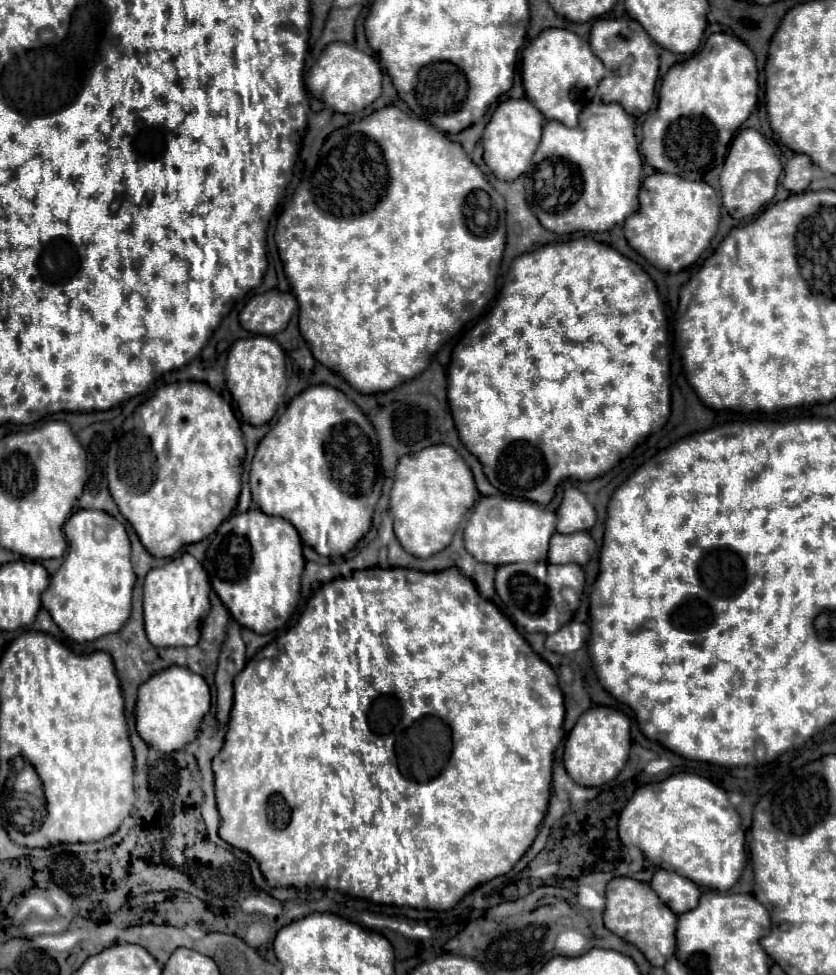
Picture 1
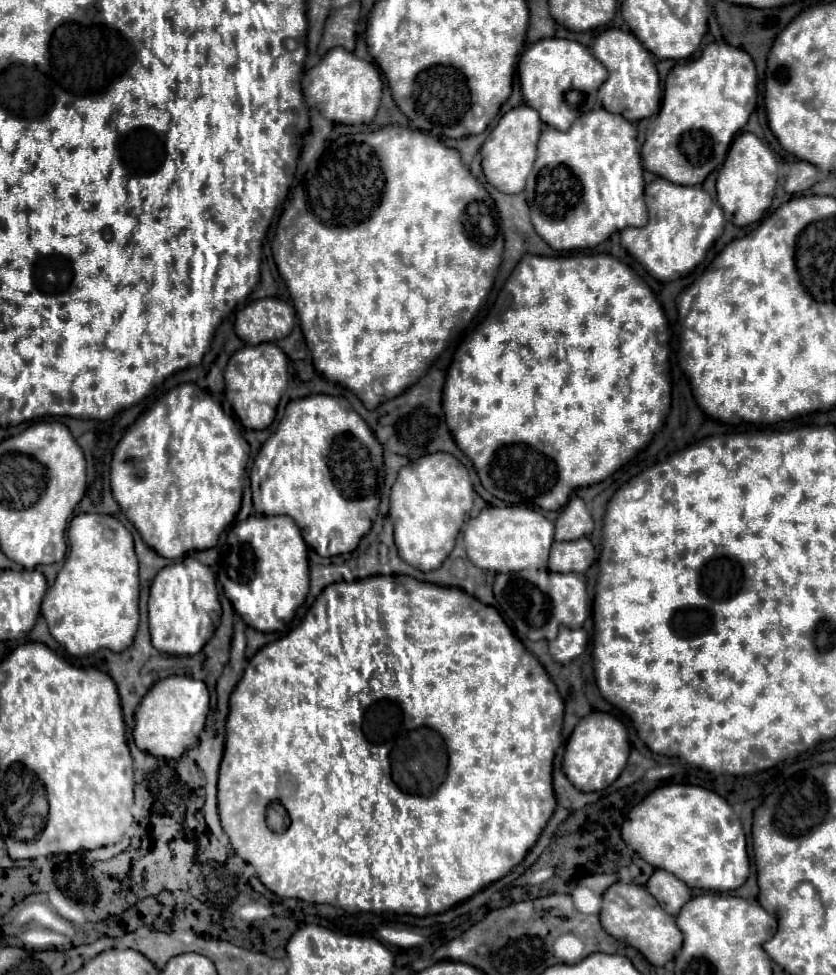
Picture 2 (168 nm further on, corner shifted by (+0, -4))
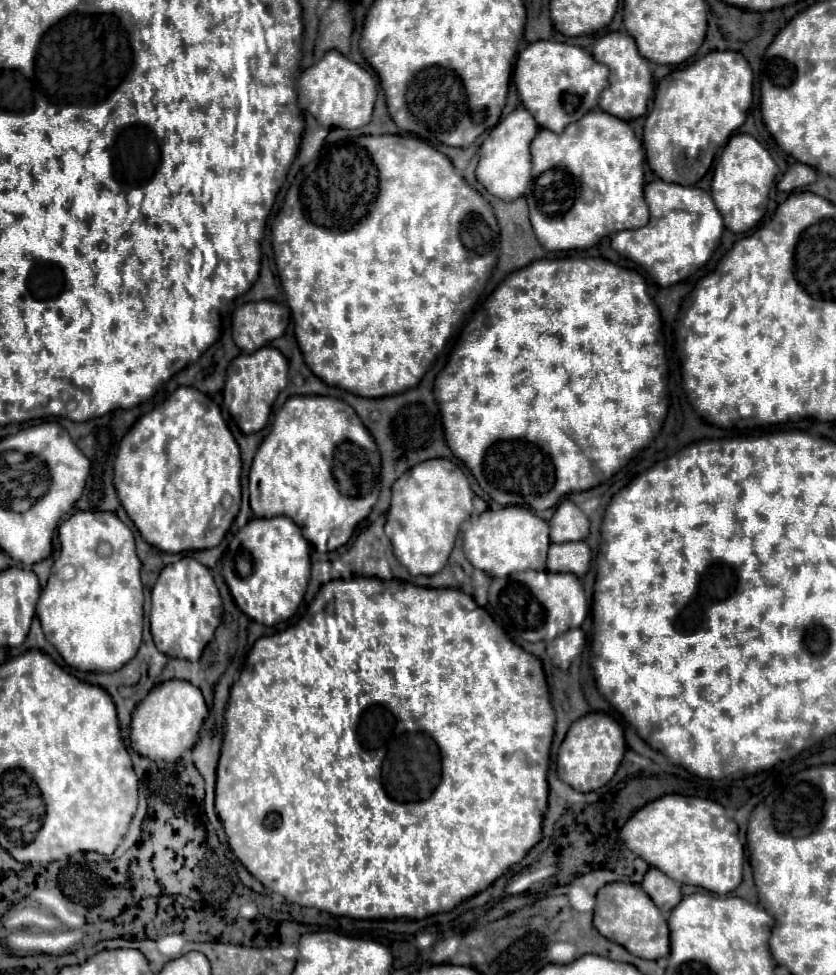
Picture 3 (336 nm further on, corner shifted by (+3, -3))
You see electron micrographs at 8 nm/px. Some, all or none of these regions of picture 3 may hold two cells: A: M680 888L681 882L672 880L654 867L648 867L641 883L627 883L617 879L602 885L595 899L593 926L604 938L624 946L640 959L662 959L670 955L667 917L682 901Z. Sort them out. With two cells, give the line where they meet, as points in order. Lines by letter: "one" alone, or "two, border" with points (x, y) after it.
A: two, border (641, 883), (640, 886), (650, 897), (651, 901), (666, 917)

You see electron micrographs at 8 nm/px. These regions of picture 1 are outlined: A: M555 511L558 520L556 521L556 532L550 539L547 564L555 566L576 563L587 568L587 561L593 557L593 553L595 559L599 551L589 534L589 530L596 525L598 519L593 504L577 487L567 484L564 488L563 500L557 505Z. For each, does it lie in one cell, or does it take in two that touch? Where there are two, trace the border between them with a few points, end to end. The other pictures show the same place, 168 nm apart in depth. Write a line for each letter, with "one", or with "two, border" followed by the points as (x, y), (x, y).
A: two, border (556, 532), (572, 532), (588, 532)

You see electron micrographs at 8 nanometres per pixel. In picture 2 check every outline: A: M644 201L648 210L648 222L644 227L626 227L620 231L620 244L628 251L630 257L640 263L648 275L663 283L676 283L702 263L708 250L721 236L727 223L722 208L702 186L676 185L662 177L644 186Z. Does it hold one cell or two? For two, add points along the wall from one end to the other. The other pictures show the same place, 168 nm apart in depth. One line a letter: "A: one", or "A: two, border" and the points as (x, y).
A: one

